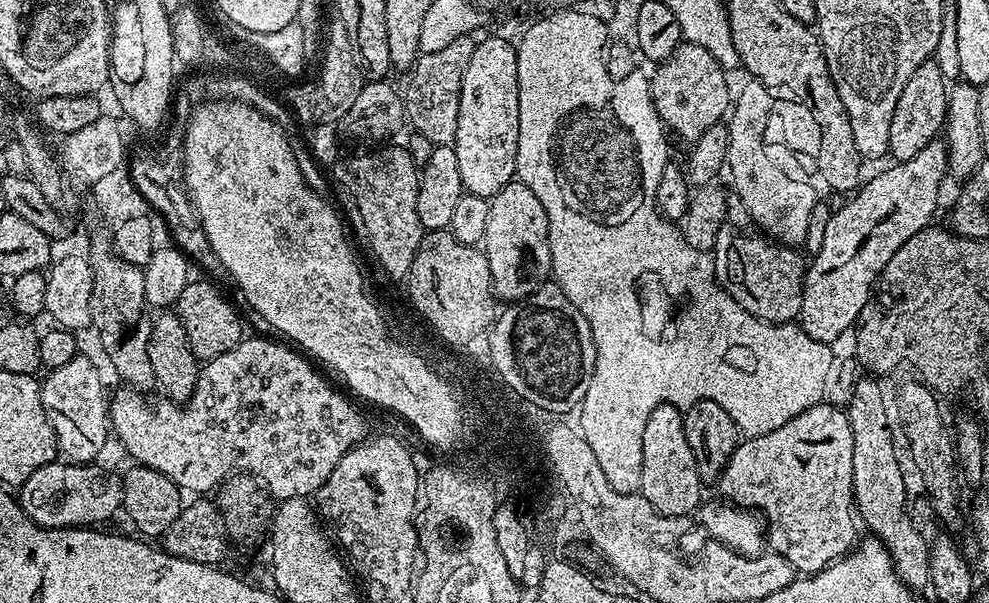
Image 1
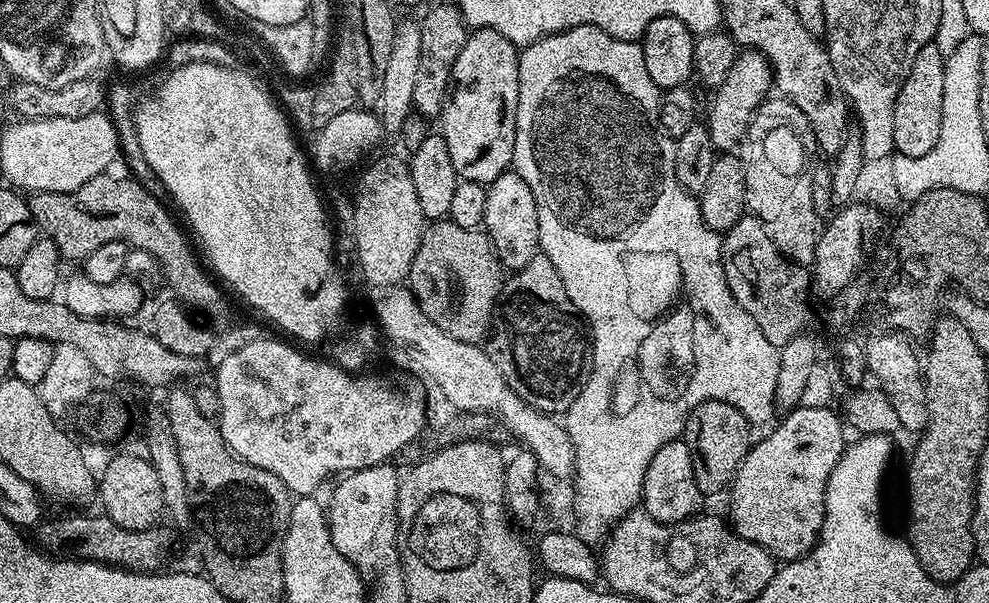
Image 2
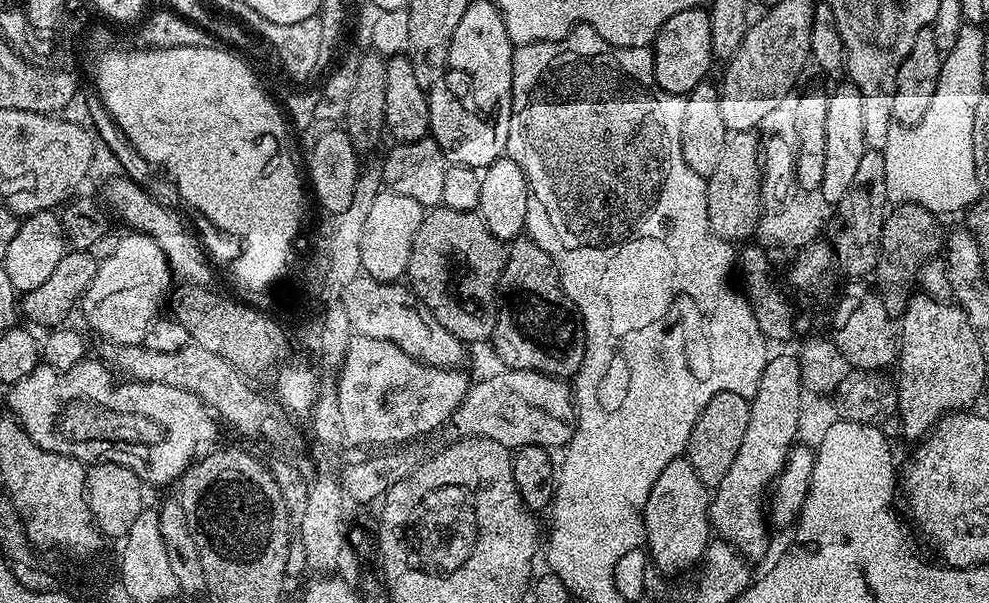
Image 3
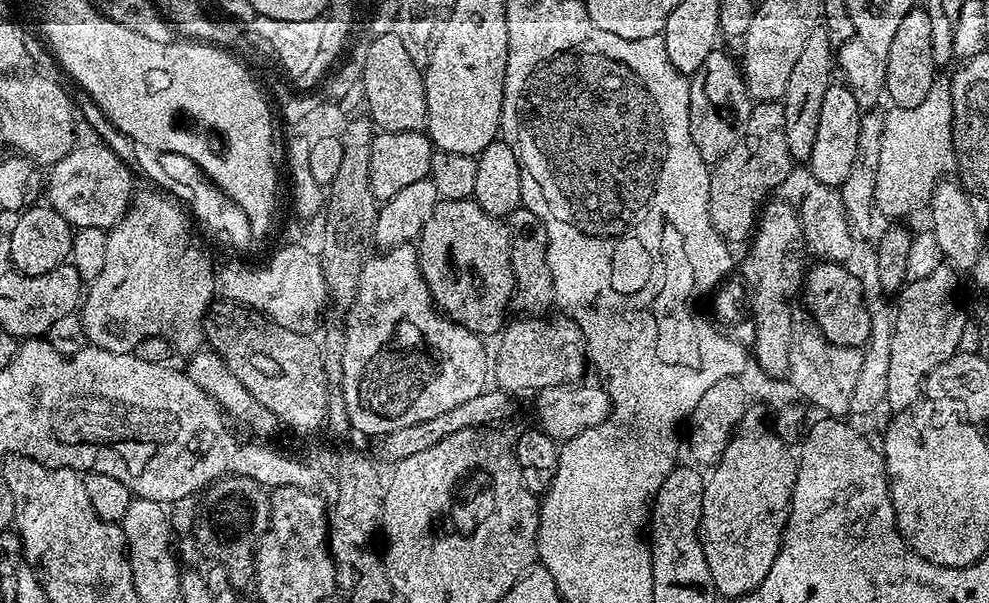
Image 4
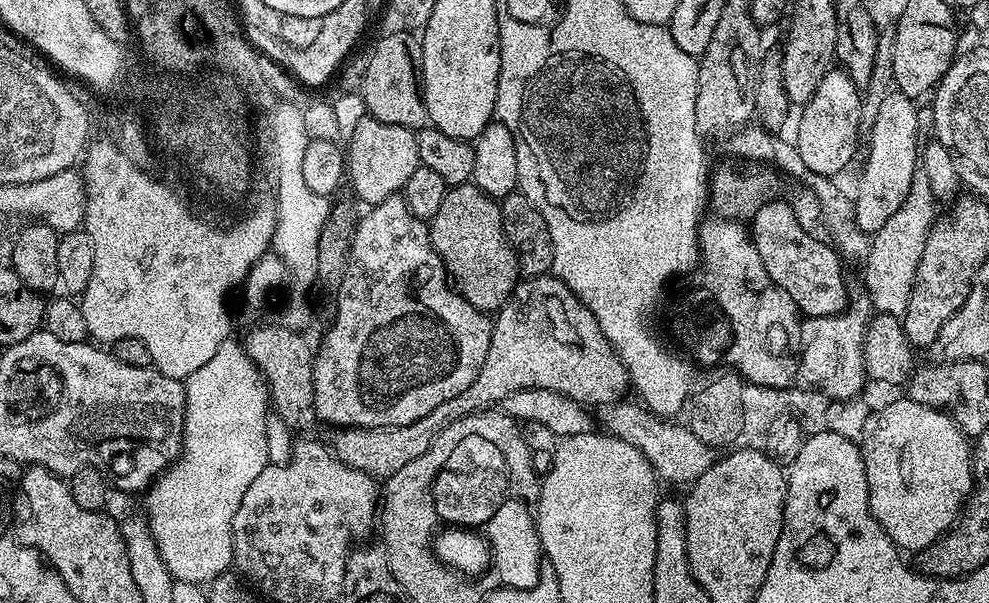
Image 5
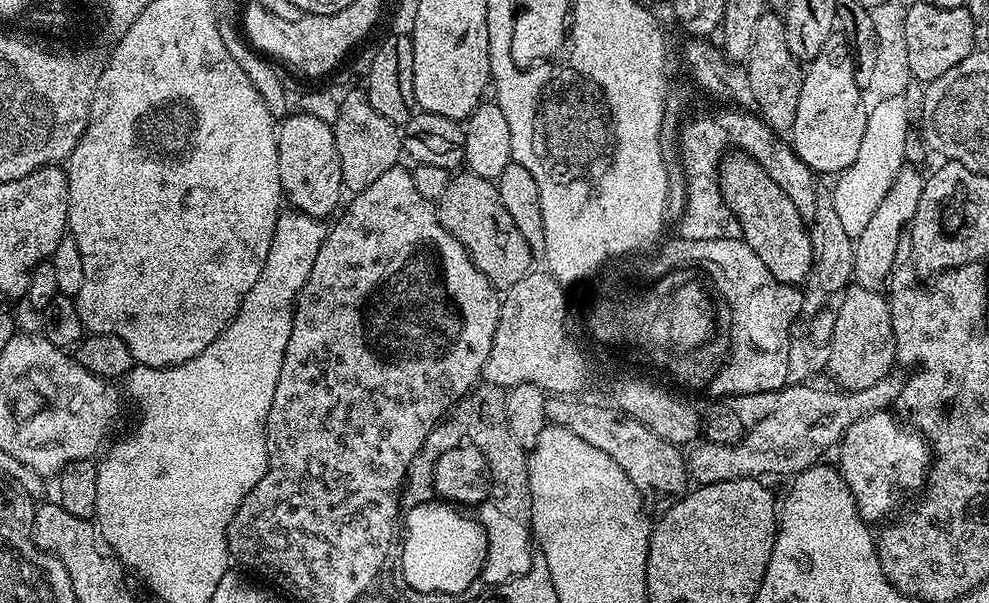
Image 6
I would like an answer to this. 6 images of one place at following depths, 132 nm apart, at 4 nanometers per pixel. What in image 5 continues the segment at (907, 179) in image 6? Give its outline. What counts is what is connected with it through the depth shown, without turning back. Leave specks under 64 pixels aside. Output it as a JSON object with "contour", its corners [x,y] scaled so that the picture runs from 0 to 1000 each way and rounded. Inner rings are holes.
{"contour":[[[927,282],[920,302],[920,322],[916,322],[916,335],[908,342],[907,352],[892,375],[892,381],[881,386],[878,423],[872,431],[874,459],[872,469],[878,483],[878,493],[883,512],[892,524],[913,526],[920,507],[920,481],[924,474],[924,461],[928,454],[928,434],[932,434],[932,415],[936,415],[936,395],[940,388],[943,371],[948,363],[947,328],[940,312],[940,300],[936,289]]]}

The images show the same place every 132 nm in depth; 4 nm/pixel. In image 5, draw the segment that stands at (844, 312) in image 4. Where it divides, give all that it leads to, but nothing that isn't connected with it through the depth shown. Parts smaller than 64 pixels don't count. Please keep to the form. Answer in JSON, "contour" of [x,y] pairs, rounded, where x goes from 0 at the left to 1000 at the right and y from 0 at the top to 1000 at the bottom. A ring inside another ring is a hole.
{"contour":[[[786,328],[780,332],[778,338],[771,338],[758,363],[761,405],[766,415],[775,454],[778,456],[782,473],[797,486],[814,526],[847,524],[857,507],[858,466],[853,464],[853,451],[849,441],[851,426],[840,403],[820,393],[808,371],[806,347],[800,337],[792,338],[791,333],[792,330]]]}

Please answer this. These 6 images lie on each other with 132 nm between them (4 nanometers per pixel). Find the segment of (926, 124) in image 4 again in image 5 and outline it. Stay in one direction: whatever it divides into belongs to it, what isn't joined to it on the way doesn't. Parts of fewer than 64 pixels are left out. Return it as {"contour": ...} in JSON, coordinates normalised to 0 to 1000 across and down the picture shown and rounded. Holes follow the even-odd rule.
{"contour":[[[902,149],[897,163],[893,164],[892,176],[888,181],[887,199],[884,202],[881,217],[877,221],[878,260],[874,265],[874,280],[870,285],[870,300],[866,305],[863,320],[863,355],[867,371],[874,386],[881,388],[892,381],[897,365],[916,335],[916,322],[920,322],[920,302],[928,282],[928,237],[926,224],[930,219],[930,199],[926,194],[926,179],[921,164],[911,156],[909,149]]]}

